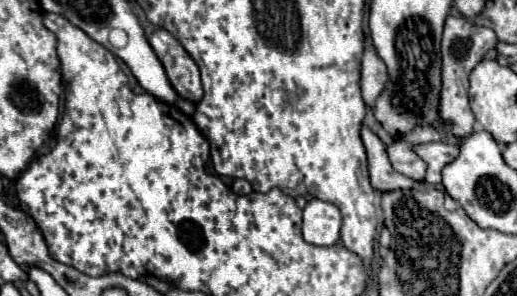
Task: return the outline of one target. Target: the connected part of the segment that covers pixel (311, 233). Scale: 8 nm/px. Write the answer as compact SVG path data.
M311 199L303 209L303 239L311 245L327 247L339 241L341 213L333 203Z

